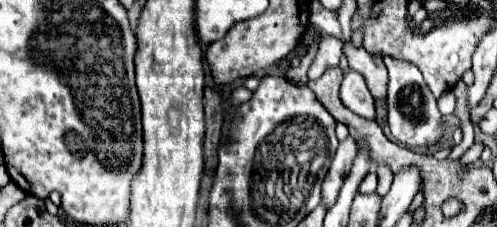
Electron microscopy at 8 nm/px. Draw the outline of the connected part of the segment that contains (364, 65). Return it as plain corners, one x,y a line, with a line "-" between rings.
351,40
345,42
343,54
347,56
349,68
355,70
355,72
359,72
365,78
367,88
373,94
373,98
385,98
387,72
385,72
383,60
377,58
377,56
371,56
365,48
355,46

